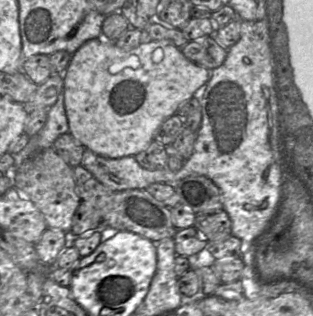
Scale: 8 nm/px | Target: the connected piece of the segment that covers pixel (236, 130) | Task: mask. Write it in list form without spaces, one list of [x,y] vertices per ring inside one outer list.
[[[265,18],[258,21],[241,21],[240,27],[240,37],[238,41],[227,49],[227,55],[225,61],[217,68],[211,70],[210,78],[206,83],[204,89],[202,89],[198,96],[198,100],[201,105],[202,119],[199,130],[197,131],[196,140],[194,143],[194,149],[191,156],[186,159],[183,167],[178,171],[172,171],[169,168],[159,169],[159,170],[148,170],[143,168],[136,160],[134,156],[126,156],[121,158],[105,158],[100,155],[93,153],[92,151],[85,149],[81,166],[86,168],[99,182],[101,182],[106,187],[110,188],[115,192],[120,192],[124,190],[145,190],[148,186],[154,183],[177,183],[182,179],[191,175],[202,175],[211,179],[216,186],[220,189],[223,201],[223,210],[226,211],[231,220],[231,234],[235,236],[243,245],[249,245],[249,261],[250,261],[250,276],[253,280],[251,273],[251,253],[256,247],[256,237],[260,235],[269,225],[273,219],[277,208],[281,200],[281,171],[280,171],[280,159],[277,145],[277,110],[276,110],[276,99],[273,89],[273,78],[272,78],[272,66],[271,66],[271,56],[269,48],[268,39],[268,29],[266,25]]]

